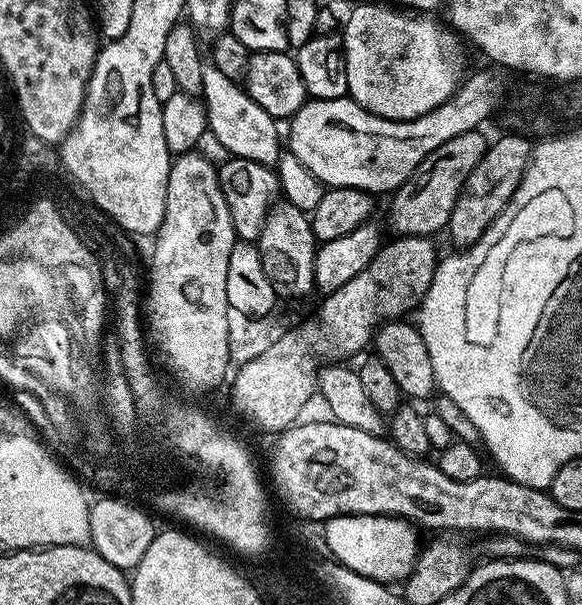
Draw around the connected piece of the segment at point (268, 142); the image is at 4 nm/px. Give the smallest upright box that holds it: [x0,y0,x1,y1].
[200,65,284,168]

